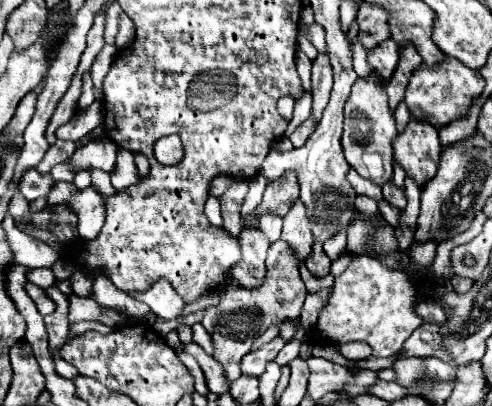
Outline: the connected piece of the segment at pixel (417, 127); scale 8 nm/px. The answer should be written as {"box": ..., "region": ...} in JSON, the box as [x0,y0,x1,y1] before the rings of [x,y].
{"box":[394,120,442,188],"region":[[[410,120],[406,130],[394,140],[394,162],[420,188],[436,176],[442,146],[438,132],[420,120]]]}

